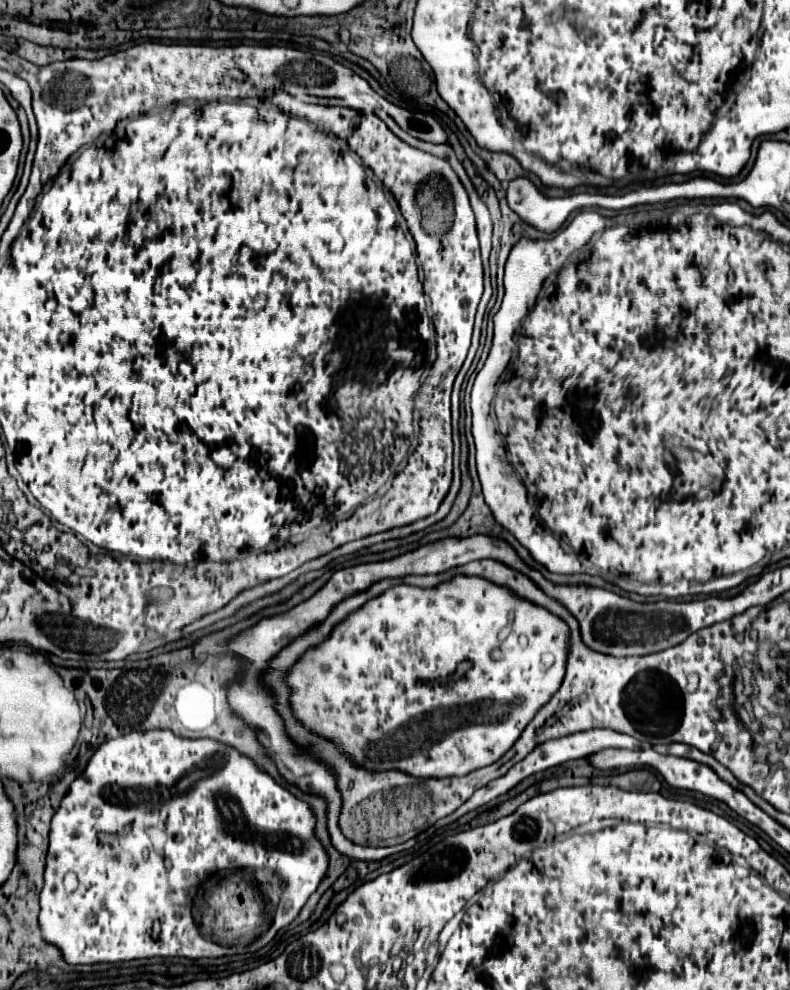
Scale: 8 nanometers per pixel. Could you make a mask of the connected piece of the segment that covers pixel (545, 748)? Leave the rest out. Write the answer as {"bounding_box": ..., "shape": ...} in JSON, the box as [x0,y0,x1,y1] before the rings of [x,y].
{"bounding_box":[489,728,641,796],"shape":[[[593,728],[593,730],[585,730],[585,732],[577,732],[577,734],[569,734],[565,738],[557,738],[557,740],[549,740],[549,742],[543,742],[541,746],[537,746],[533,752],[529,752],[525,756],[525,760],[521,760],[519,764],[515,764],[505,776],[501,778],[495,778],[495,782],[489,782],[489,784],[499,784],[499,796],[505,794],[507,790],[511,790],[513,786],[517,786],[523,778],[535,774],[535,772],[541,772],[541,770],[547,770],[551,766],[557,766],[557,764],[563,764],[567,760],[575,760],[575,758],[585,758],[593,752],[599,752],[603,748],[627,748],[627,750],[637,750],[641,748],[641,742],[633,736],[625,736],[621,732],[615,732],[615,730],[607,730],[607,728]]]}

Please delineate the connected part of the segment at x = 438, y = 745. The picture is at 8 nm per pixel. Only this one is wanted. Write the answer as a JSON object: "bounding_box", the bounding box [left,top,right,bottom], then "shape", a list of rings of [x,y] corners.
{"bounding_box":[285,576,569,778],"shape":[[[455,576],[449,582],[443,582],[435,588],[417,588],[399,584],[389,588],[377,598],[371,598],[363,608],[349,614],[339,622],[333,632],[317,646],[301,654],[299,662],[291,668],[285,682],[291,690],[291,706],[299,722],[303,722],[311,732],[321,734],[329,740],[341,740],[339,750],[349,758],[349,762],[367,772],[381,770],[401,770],[415,778],[449,778],[465,776],[477,768],[497,762],[521,736],[527,724],[533,720],[537,710],[553,698],[565,678],[565,658],[569,656],[569,626],[559,616],[549,610],[531,604],[513,590],[497,586],[481,576]]]}

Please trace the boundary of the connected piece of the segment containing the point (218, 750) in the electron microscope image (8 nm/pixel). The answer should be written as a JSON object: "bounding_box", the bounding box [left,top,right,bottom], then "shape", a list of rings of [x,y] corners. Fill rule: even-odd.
{"bounding_box":[38,730,327,964],"shape":[[[151,730],[151,732],[131,732],[125,736],[119,736],[115,740],[103,742],[99,750],[91,756],[85,772],[71,784],[69,794],[63,798],[57,814],[51,822],[51,836],[49,836],[49,854],[45,864],[45,886],[43,886],[39,903],[38,922],[41,922],[43,938],[55,946],[61,948],[63,958],[69,964],[95,964],[95,962],[123,962],[133,958],[151,958],[151,956],[185,956],[185,958],[218,958],[222,956],[245,954],[250,952],[248,946],[221,946],[209,940],[205,940],[199,932],[199,926],[193,920],[191,910],[187,910],[187,904],[197,890],[199,882],[203,882],[209,874],[223,870],[223,868],[267,868],[271,872],[277,872],[283,882],[283,892],[277,906],[273,926],[269,926],[269,934],[261,934],[257,938],[257,948],[263,948],[279,928],[287,926],[299,910],[305,906],[307,898],[317,890],[325,870],[327,870],[327,854],[323,846],[317,842],[315,834],[315,816],[311,814],[311,808],[291,796],[287,790],[283,790],[269,774],[261,772],[249,758],[241,756],[235,748],[225,746],[217,740],[187,740],[179,738],[169,730]]]}

